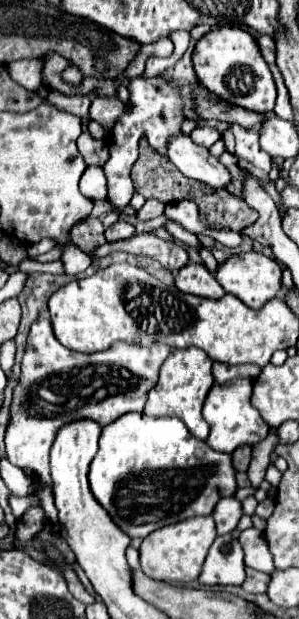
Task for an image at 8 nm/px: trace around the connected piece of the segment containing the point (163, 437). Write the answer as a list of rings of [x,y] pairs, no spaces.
[[[129,412],[107,424],[99,438],[99,452],[89,470],[91,492],[97,502],[109,512],[113,522],[131,538],[145,538],[153,530],[193,518],[213,514],[223,496],[233,496],[237,490],[235,466],[231,454],[211,450],[205,442],[193,438],[187,426],[177,418],[149,418],[143,412]]]

